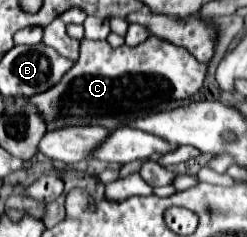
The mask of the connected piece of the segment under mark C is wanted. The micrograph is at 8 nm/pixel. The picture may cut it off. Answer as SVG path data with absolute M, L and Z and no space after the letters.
M153 35L137 47L121 45L117 49L113 49L107 41L81 39L79 59L71 71L67 71L55 87L35 95L29 101L37 105L45 121L59 115L109 115L121 119L121 109L123 117L137 117L157 109L161 103L193 97L203 85L205 71L207 63L199 63L183 47L155 39Z

